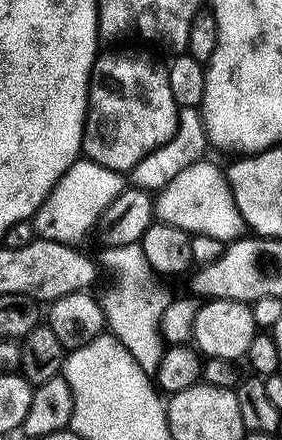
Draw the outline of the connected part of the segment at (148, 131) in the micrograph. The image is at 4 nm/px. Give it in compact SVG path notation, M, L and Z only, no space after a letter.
M102 52L89 75L81 153L116 173L132 171L149 152L173 138L179 107L167 84L167 68L141 53Z

